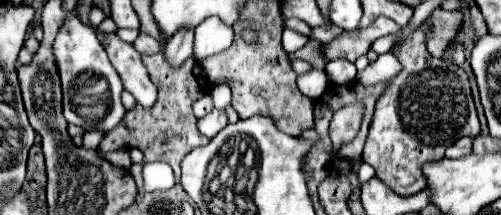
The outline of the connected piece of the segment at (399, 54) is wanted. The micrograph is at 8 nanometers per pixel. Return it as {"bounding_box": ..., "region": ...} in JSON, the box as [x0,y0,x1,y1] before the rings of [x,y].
{"bounding_box":[364,22,480,196],"region":[[[422,22],[412,34],[394,44],[392,54],[400,60],[402,70],[380,94],[364,146],[364,162],[372,164],[376,176],[398,196],[414,196],[424,190],[426,180],[422,176],[422,164],[440,160],[456,138],[476,136],[480,132],[466,72],[456,66],[454,74],[450,60],[430,56],[426,50],[426,28],[430,28],[430,22]]]}

